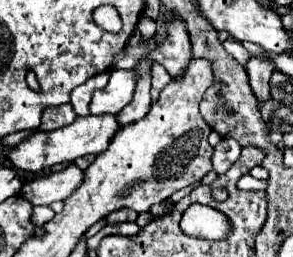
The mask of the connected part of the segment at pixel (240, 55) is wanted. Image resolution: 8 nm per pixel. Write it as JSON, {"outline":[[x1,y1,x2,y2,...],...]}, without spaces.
{"outline":[[226,39,222,45,224,45,224,49,226,49,232,57,236,57,242,65,246,65,246,61,250,59,250,53,242,47,240,41,236,41,236,39]]}

